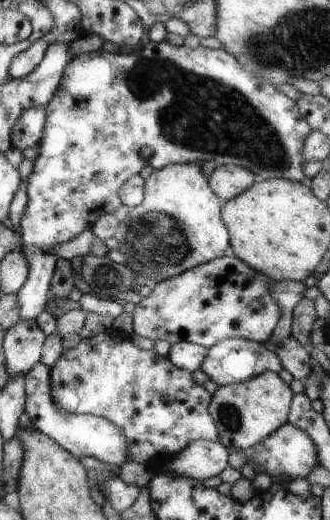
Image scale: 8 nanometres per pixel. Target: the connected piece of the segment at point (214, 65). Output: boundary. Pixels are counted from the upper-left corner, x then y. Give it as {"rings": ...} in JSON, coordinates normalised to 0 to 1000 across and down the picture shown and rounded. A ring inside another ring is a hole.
{"rings":[[[439,75],[436,83],[406,96],[367,96],[355,102],[285,102],[248,104],[221,112],[200,123],[182,171],[170,177],[158,196],[139,208],[139,237],[133,256],[118,277],[118,298],[100,310],[100,331],[82,348],[85,390],[67,398],[58,413],[64,438],[64,458],[70,471],[70,490],[88,506],[88,529],[76,548],[48,563],[58,590],[64,590],[64,613],[94,617],[109,613],[136,596],[136,587],[155,575],[158,529],[173,513],[173,490],[161,487],[167,471],[221,462],[252,444],[279,442],[282,433],[306,413],[339,412],[342,404],[364,394],[361,369],[403,337],[421,335],[439,317],[458,317],[470,327],[491,325],[515,315],[573,315],[594,312],[648,310],[658,319],[721,319],[748,323],[776,335],[791,346],[855,342],[888,350],[918,350],[921,306],[912,300],[912,287],[921,271],[945,258],[945,244],[924,231],[909,213],[909,206],[858,177],[842,177],[833,167],[797,152],[761,146],[706,106],[685,102],[676,94],[630,94],[612,88],[579,94],[561,87],[524,88],[515,81],[464,83],[455,75]]]}

